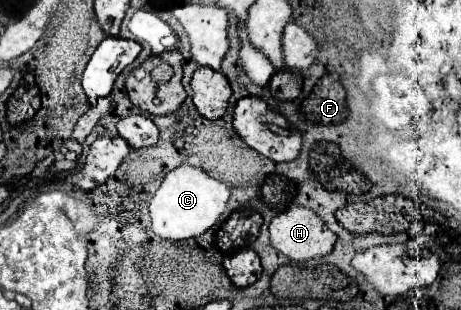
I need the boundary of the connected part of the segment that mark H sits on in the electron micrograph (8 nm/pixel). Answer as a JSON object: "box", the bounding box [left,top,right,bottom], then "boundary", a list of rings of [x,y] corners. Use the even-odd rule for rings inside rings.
{"box":[270,205,336,261],"boundary":[[[292,205],[288,207],[284,213],[278,213],[272,223],[270,223],[270,243],[276,251],[280,251],[282,255],[286,255],[290,261],[308,261],[308,259],[316,259],[316,257],[324,257],[332,251],[336,241],[336,235],[332,231],[326,229],[326,225],[322,223],[322,219],[310,211],[308,207],[298,207]]]}

